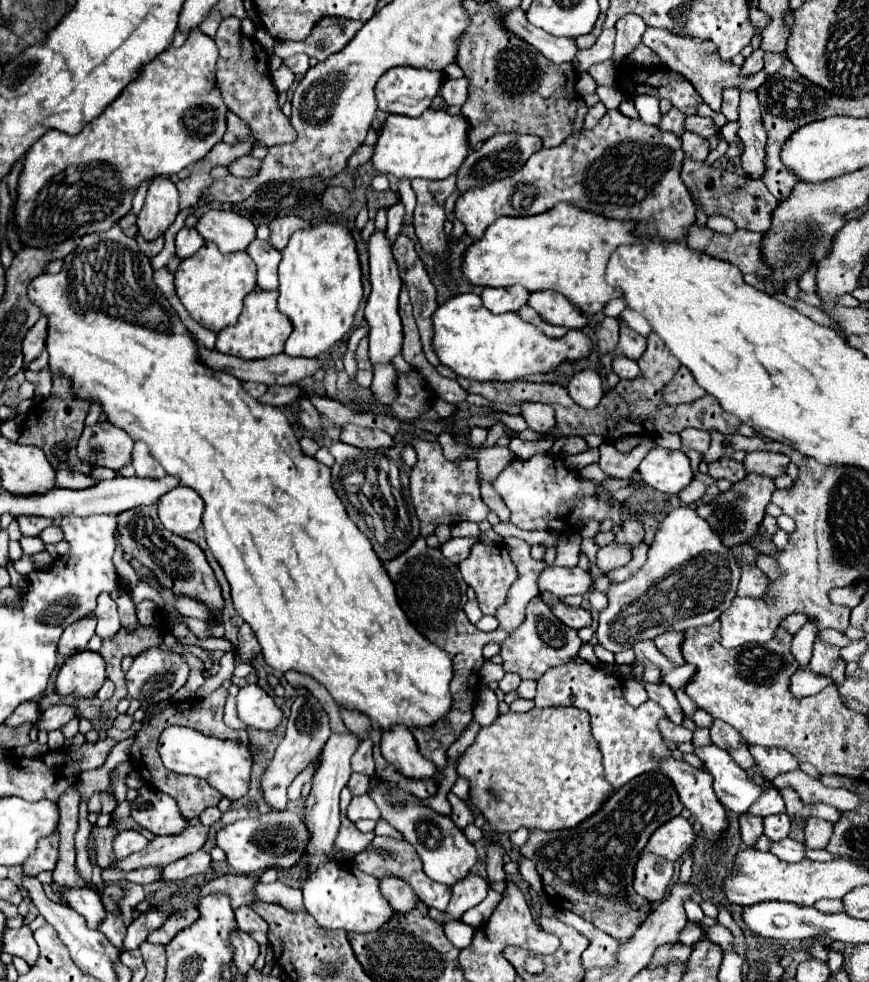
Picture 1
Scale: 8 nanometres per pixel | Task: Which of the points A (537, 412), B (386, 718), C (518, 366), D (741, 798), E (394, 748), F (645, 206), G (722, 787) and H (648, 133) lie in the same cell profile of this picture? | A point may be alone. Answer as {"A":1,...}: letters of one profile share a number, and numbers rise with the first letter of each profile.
{"A":1,"B":2,"C":3,"D":4,"E":5,"F":6,"G":4,"H":6}

